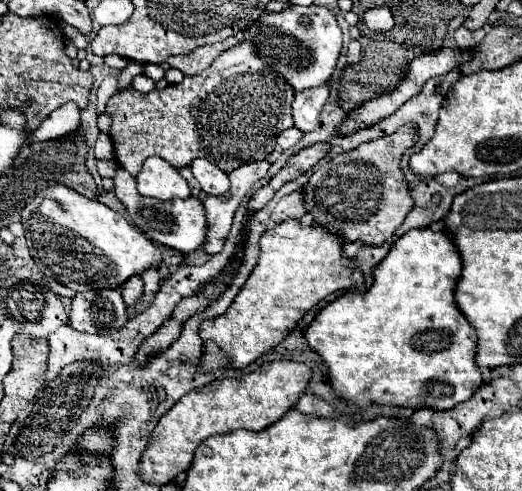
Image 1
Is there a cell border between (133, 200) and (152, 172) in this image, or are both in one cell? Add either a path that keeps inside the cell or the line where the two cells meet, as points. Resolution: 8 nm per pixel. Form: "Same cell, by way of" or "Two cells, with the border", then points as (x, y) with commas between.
Two cells, with the border (136, 177), (137, 187), (142, 196), (149, 196), (163, 201), (175, 199), (187, 200), (190, 199), (191, 196)

